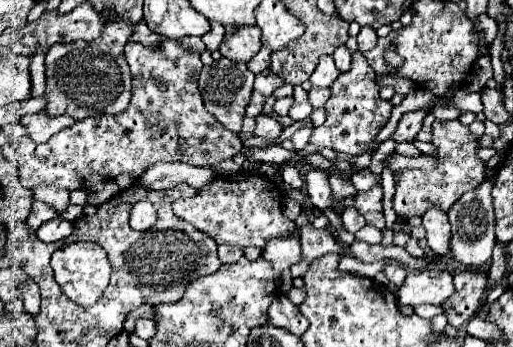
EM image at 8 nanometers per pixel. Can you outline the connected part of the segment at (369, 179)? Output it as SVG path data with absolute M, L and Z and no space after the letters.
M365 168L365 170L361 170L360 175L359 170L357 170L357 172L353 172L349 180L351 180L351 184L353 184L355 188L359 186L359 191L367 192L367 190L369 190L369 188L373 188L375 184L379 184L379 180L381 180L381 178L379 178L377 174L373 174L371 170Z

